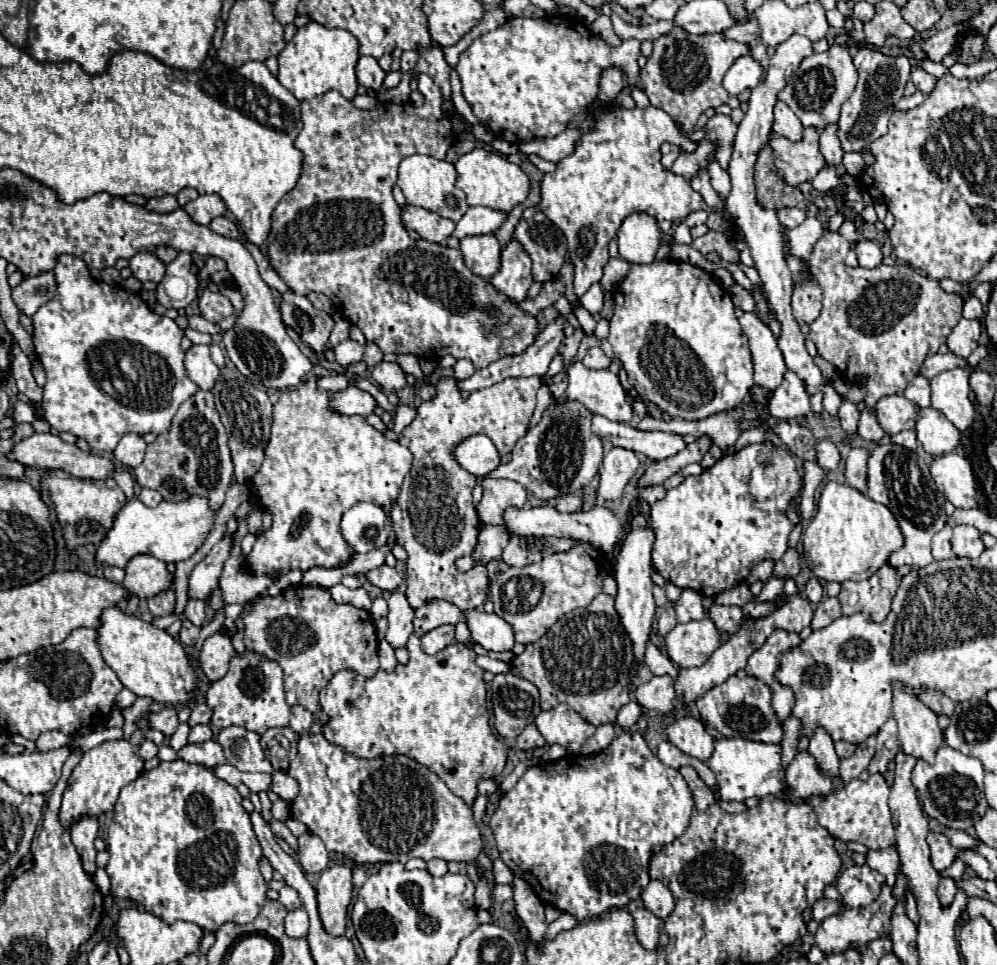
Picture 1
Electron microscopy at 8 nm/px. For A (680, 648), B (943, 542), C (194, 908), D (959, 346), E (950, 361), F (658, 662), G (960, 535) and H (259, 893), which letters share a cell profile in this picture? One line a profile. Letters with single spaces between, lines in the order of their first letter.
A
B
C H
D
E
F
G

